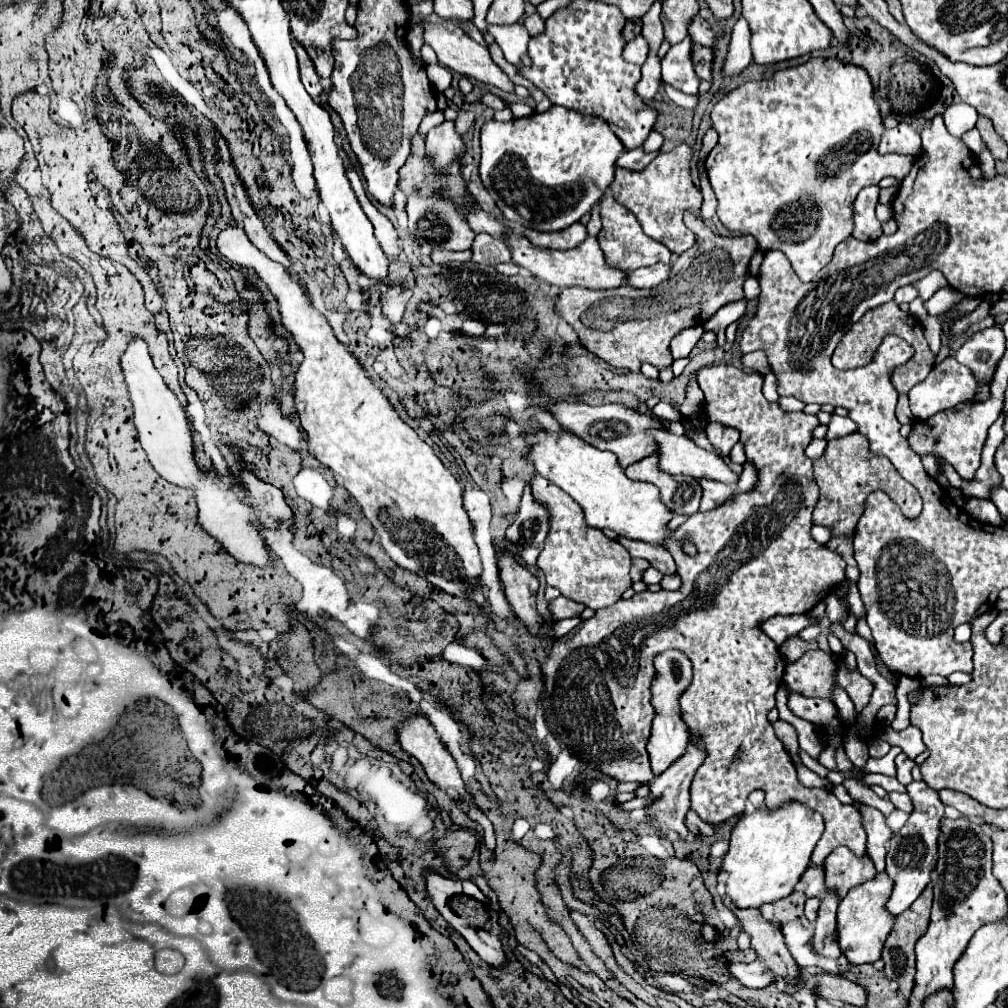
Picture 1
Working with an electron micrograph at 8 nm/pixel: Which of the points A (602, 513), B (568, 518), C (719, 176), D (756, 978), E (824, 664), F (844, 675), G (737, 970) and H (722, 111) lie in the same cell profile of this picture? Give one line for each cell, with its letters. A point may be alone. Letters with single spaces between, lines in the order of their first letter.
A
B
C H
D G
E
F

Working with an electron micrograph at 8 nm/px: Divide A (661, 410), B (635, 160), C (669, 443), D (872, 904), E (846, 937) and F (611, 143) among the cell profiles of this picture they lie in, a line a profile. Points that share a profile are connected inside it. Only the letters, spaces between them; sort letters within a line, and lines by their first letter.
A
B
C
D E
F

